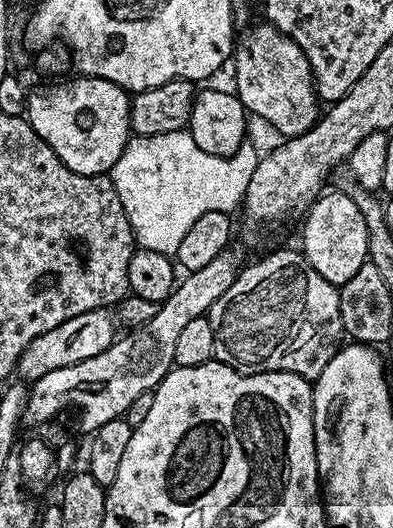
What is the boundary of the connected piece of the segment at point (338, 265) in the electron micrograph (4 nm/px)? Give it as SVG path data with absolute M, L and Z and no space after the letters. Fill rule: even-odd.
M325 192L318 197L304 215L305 227L301 230L300 253L332 286L340 287L363 268L368 259L367 225L351 196L340 192Z

